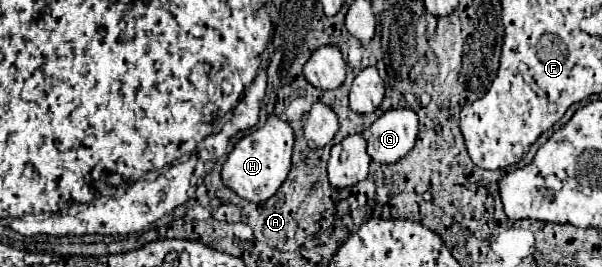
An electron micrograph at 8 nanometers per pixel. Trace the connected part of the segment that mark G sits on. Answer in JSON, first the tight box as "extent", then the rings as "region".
{"extent":[365,108,419,164],"region":[[[397,108],[385,112],[373,126],[365,132],[367,154],[377,164],[399,162],[417,140],[419,120],[409,108]]]}

